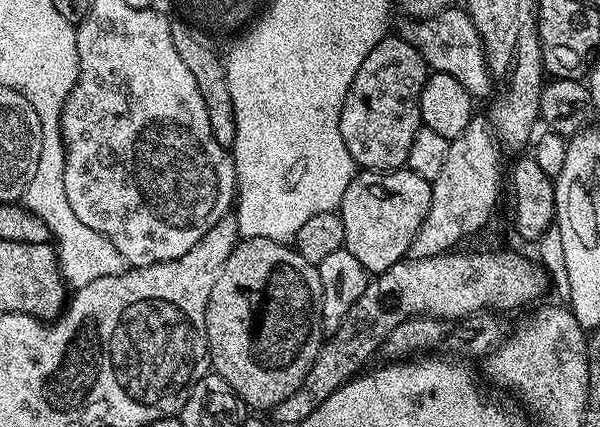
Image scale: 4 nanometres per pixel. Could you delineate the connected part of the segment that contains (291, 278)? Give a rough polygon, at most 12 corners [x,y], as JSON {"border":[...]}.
{"border":[[242,238],[206,309],[210,365],[273,411],[324,341],[318,267]]}

